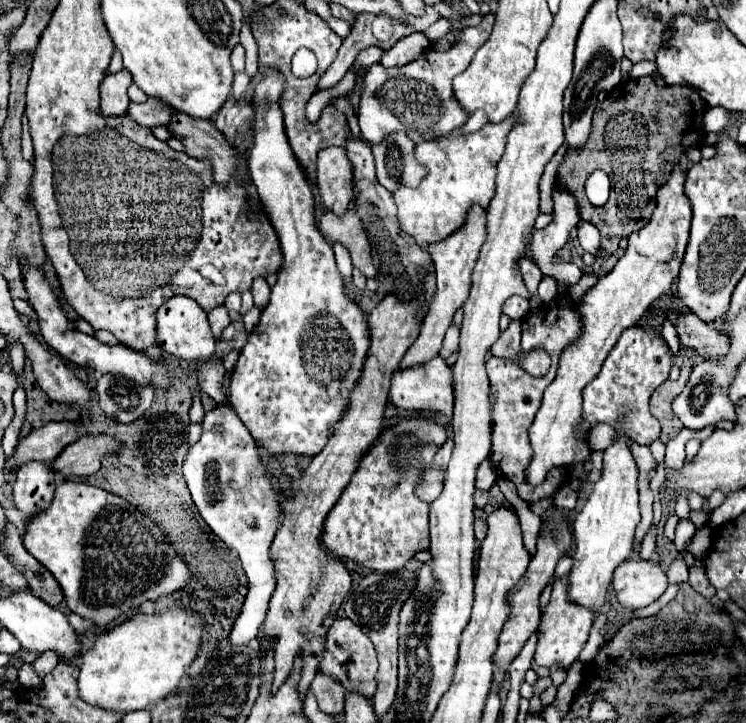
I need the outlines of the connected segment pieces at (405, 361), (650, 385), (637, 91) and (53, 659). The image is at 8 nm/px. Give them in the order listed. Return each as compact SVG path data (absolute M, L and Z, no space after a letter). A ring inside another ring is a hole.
M478 204L472 206L462 228L458 228L454 234L450 234L442 242L436 242L436 244L430 244L428 246L430 258L436 264L436 274L438 274L436 294L438 296L432 300L430 310L428 310L428 316L422 322L420 336L408 348L406 356L400 362L400 368L408 368L408 366L414 366L414 364L422 364L422 362L428 362L432 356L438 356L438 352L442 348L444 334L446 334L448 326L452 324L454 312L468 298L468 292L470 292L470 286L472 286L472 282L470 282L472 280L472 268L474 268L474 264L478 260L478 252L480 252L480 248L482 248L482 244L486 240L486 214L488 214L486 208L482 208Z
M640 326L628 328L618 344L612 348L612 352L606 358L606 364L602 366L600 374L588 382L584 388L584 428L586 432L596 422L606 422L610 426L616 426L616 420L620 416L626 416L624 430L628 436L632 436L634 442L650 446L654 440L660 438L660 422L648 412L648 400L652 392L668 378L672 368L670 362L670 348L664 340L660 340L658 332L642 330Z
M644 76L638 80L624 80L612 92L608 92L608 96L602 102L598 102L594 120L592 120L592 134L590 134L586 146L582 150L566 152L562 164L558 166L558 178L560 178L560 184L564 184L568 190L574 192L574 196L578 200L578 208L580 208L580 218L598 228L600 248L604 252L614 254L618 250L620 238L630 236L632 232L644 228L650 222L652 212L656 208L656 192L660 190L660 186L666 184L666 180L670 178L670 172L678 164L680 156L686 154L690 148L702 146L702 142L706 138L704 124L702 124L706 108L708 108L708 104L704 104L700 100L700 96L696 94L694 88L690 88L690 86L656 86L652 76ZM594 170L604 170L612 182L612 192L610 192L608 204L604 204L604 206L590 204L590 200L586 198L586 192L584 192L586 178Z
M44 652L36 658L34 668L40 676L46 676L48 672L52 672L52 668L56 668L58 662L60 662L60 656L56 656L56 652Z

